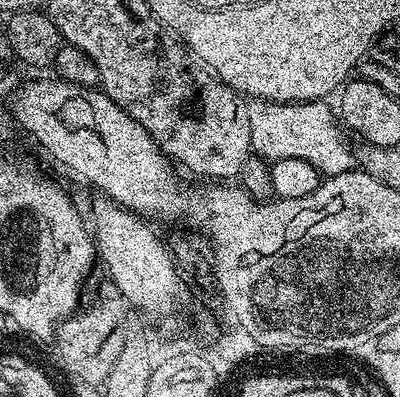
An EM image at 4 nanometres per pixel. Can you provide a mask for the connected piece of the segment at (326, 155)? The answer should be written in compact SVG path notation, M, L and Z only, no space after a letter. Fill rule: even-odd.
M320 101L248 102L251 119L250 147L256 156L272 163L279 159L303 159L320 171L322 178L343 175L354 168L355 153L345 142L338 118ZM334 117L334 118L333 118ZM338 125L338 126L337 126ZM342 133L342 134L341 134Z

